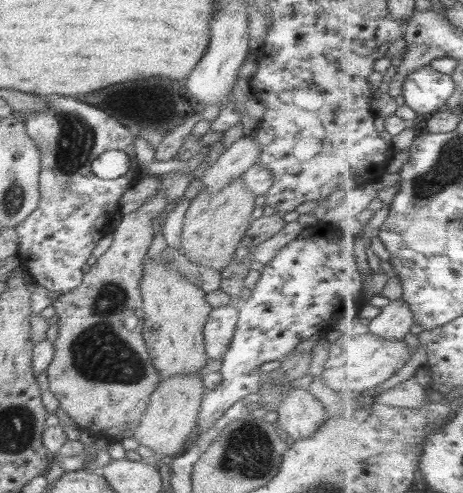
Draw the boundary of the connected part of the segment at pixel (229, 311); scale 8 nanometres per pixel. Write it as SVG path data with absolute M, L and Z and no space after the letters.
M238 302L217 309L202 330L204 352L209 359L221 359L229 347L238 319Z

